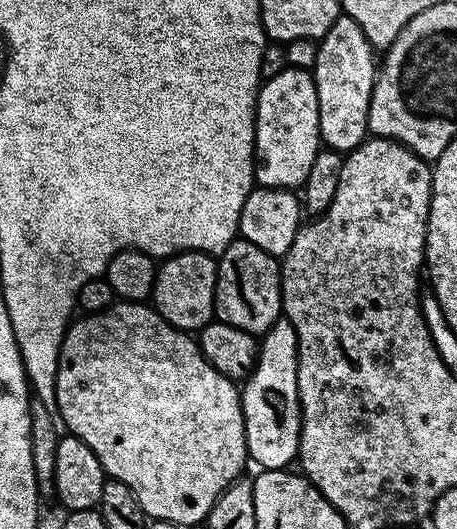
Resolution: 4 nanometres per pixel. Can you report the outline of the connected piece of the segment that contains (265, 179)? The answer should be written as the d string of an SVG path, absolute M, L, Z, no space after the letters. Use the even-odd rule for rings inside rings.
M288 67L275 74L275 78L264 81L257 89L253 125L254 181L263 188L300 189L315 162L315 154L323 147L319 130L319 98L312 71Z

